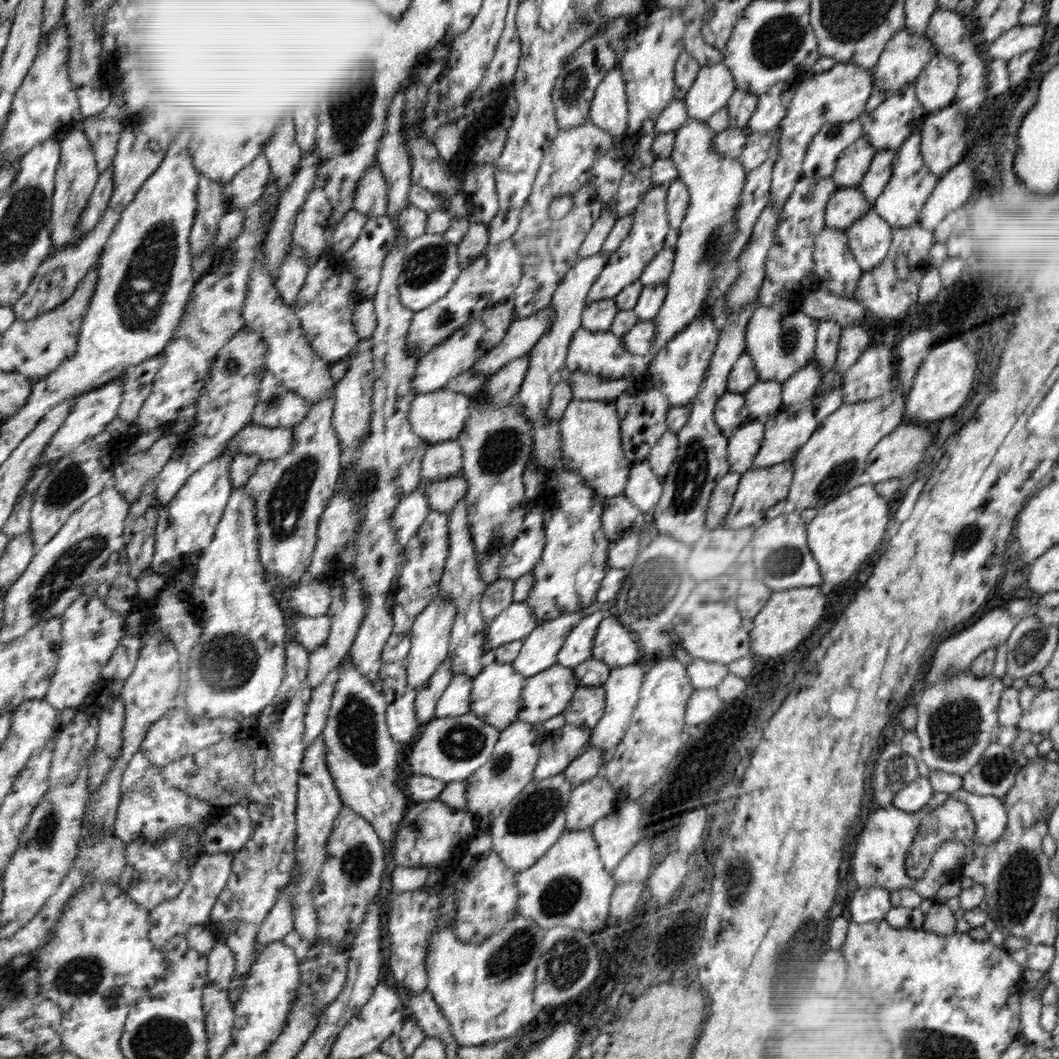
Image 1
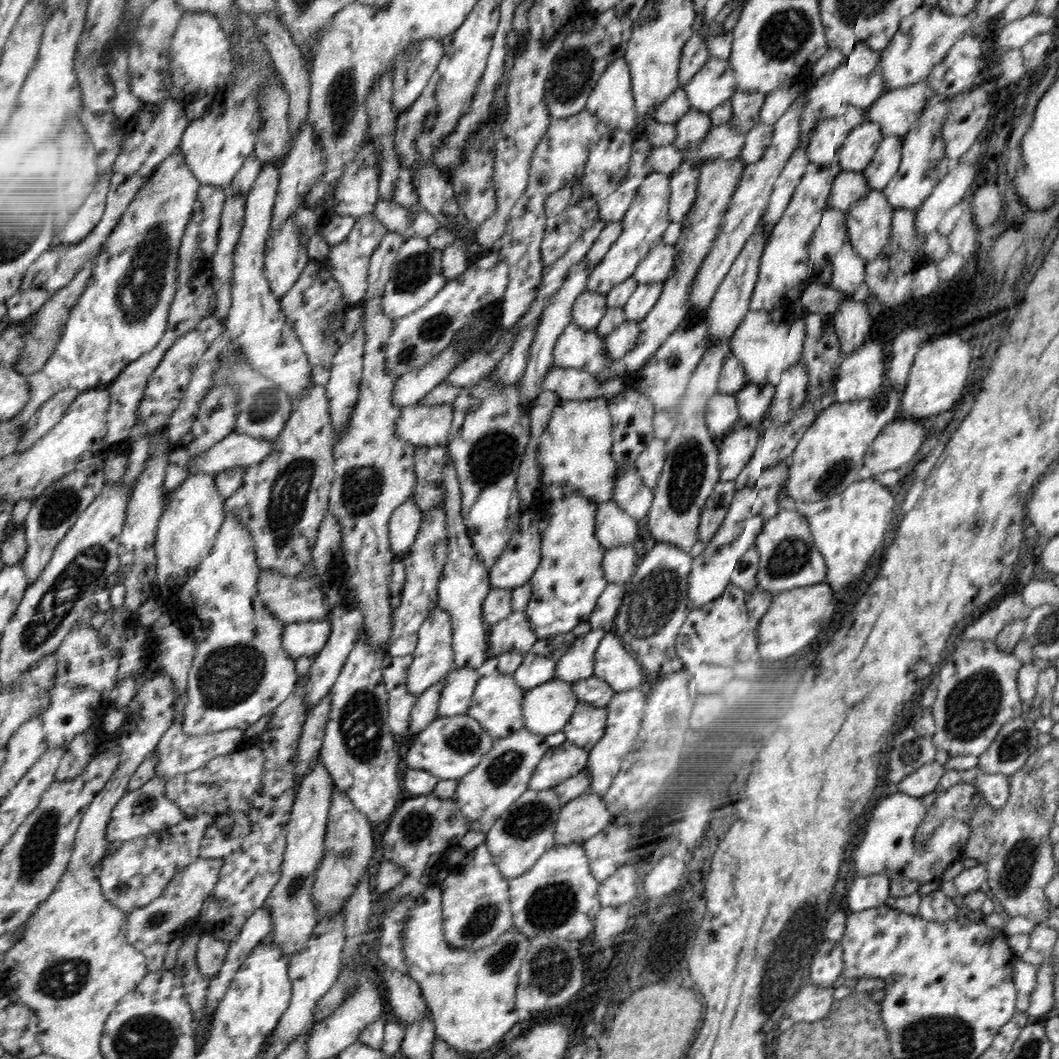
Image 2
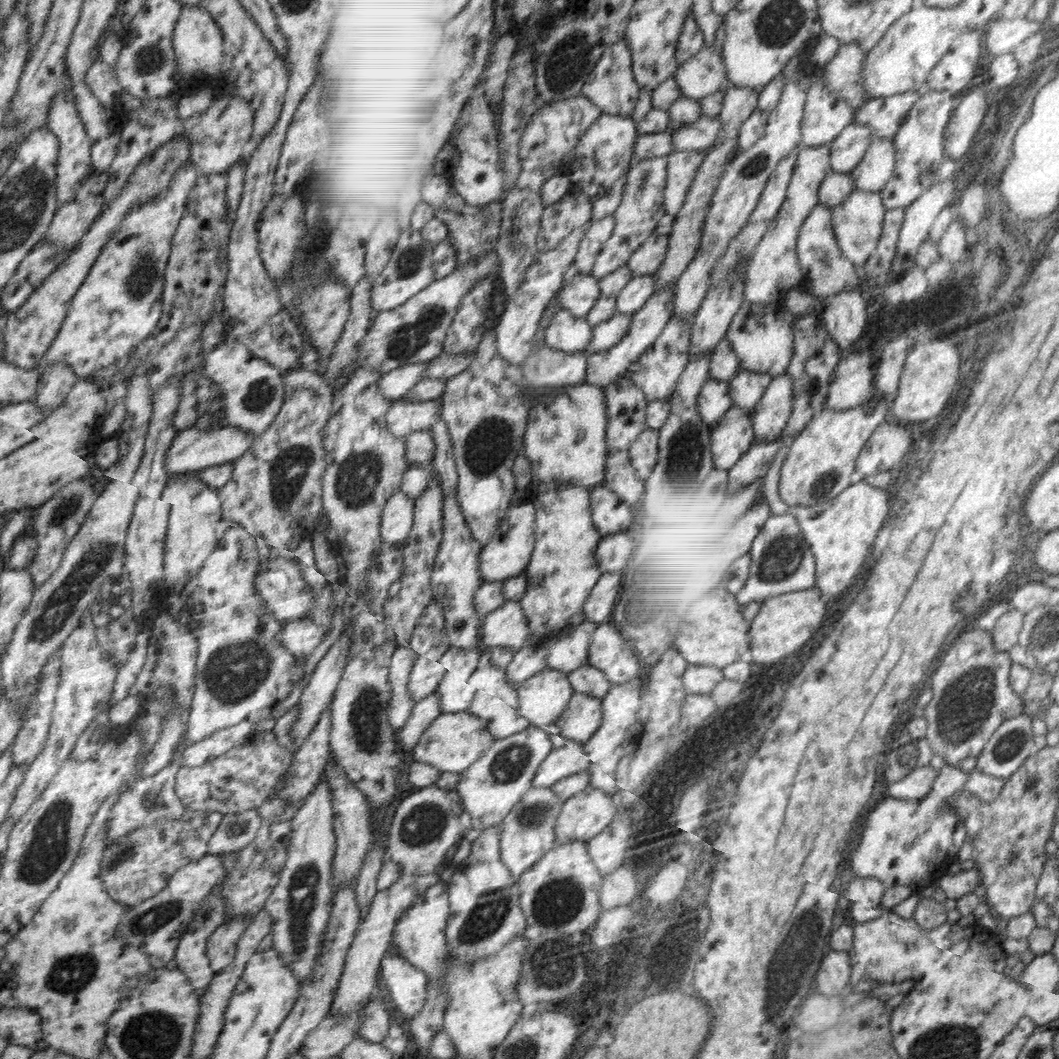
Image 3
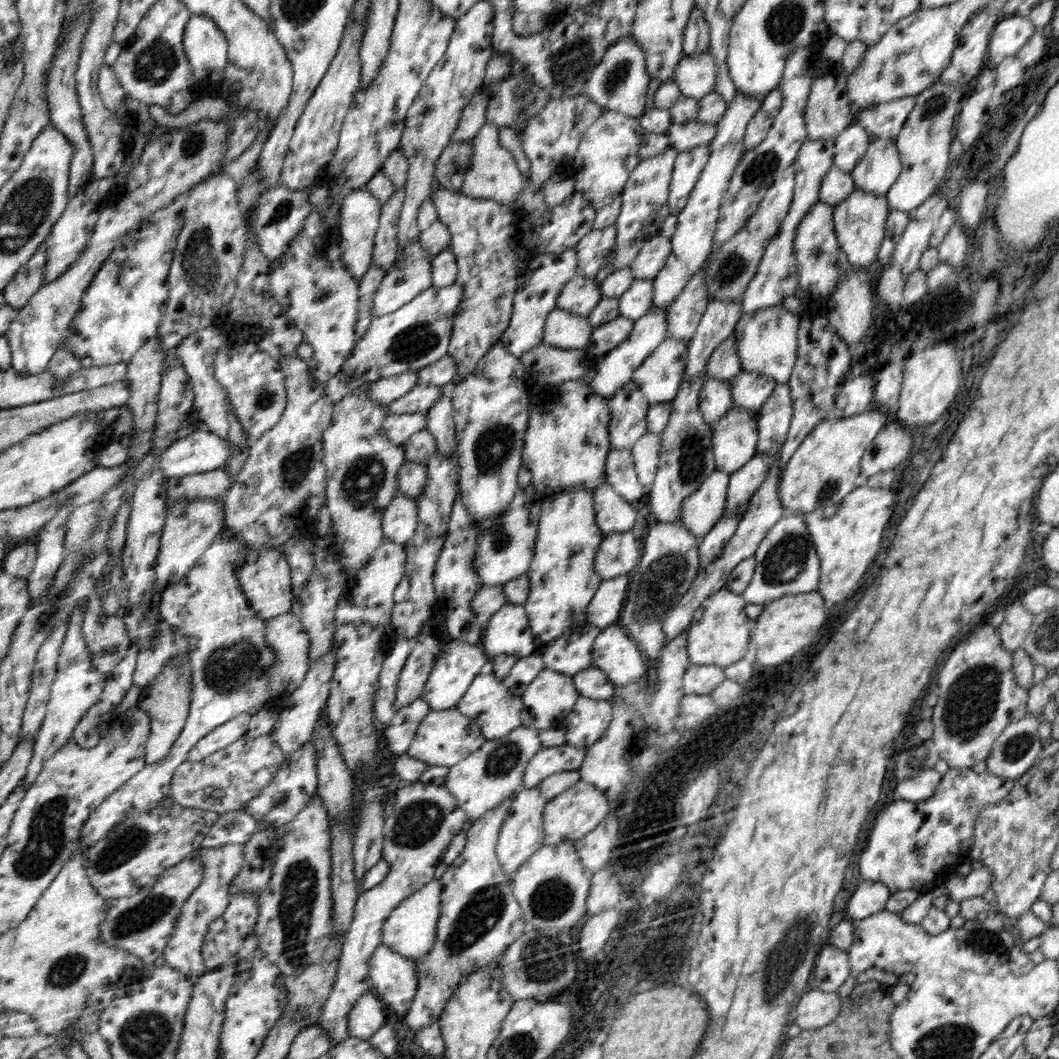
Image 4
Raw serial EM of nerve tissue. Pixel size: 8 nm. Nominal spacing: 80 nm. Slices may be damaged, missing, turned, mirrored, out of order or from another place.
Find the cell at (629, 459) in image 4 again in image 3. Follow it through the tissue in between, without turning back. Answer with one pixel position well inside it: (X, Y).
(620, 477)

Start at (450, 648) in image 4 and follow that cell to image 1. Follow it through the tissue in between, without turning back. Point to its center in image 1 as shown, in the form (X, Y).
(457, 701)

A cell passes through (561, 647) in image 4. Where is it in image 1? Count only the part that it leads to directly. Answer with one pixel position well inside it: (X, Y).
(578, 648)

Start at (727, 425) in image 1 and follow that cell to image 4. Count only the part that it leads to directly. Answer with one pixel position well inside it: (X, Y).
(716, 399)

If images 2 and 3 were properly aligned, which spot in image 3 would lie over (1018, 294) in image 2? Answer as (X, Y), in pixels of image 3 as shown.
(1011, 298)

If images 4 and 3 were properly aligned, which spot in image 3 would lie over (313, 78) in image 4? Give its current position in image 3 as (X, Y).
(308, 75)

